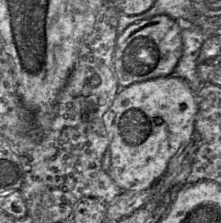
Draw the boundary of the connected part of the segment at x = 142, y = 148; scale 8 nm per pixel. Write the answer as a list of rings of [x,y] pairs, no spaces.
[[[172,74],[120,88],[104,114],[104,124],[110,133],[111,166],[107,171],[122,191],[143,191],[150,189],[167,170],[170,160],[191,140],[195,130],[198,112],[197,95],[182,78]]]

